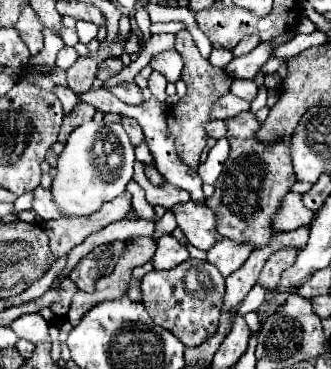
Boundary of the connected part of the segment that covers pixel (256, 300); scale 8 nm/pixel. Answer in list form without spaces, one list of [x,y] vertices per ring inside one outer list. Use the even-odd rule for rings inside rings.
[[[256,283],[254,288],[238,305],[238,314],[244,316],[248,312],[256,311],[263,303],[266,290]]]

